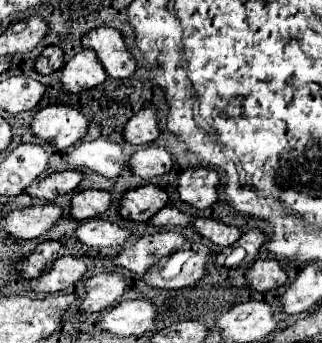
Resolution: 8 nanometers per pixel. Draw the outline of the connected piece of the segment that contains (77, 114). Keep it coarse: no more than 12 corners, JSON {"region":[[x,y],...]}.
{"region":[[82,105],[40,109],[32,133],[60,151],[88,135]]}

